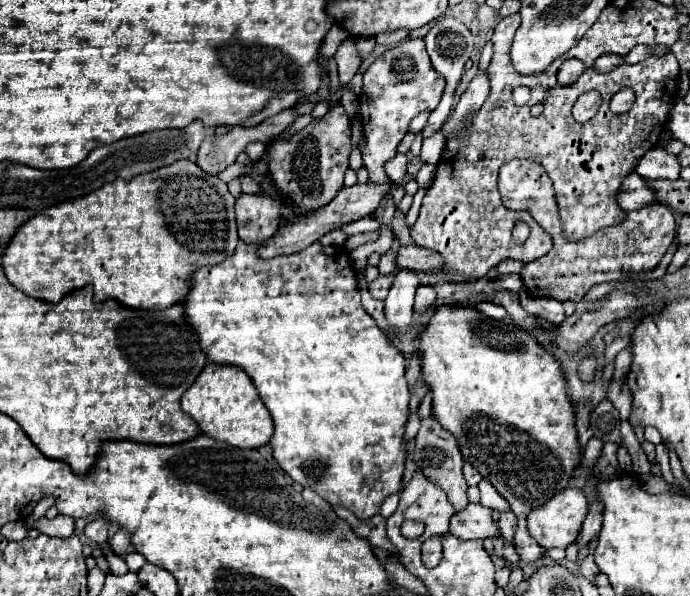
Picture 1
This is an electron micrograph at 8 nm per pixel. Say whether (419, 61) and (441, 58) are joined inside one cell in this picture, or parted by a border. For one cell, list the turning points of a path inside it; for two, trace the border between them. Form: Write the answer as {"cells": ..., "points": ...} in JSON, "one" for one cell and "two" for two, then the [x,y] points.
{"cells":"two","points":[[423,39],[427,54],[430,56],[431,66],[445,79],[445,89],[440,99],[440,104],[431,112]]}

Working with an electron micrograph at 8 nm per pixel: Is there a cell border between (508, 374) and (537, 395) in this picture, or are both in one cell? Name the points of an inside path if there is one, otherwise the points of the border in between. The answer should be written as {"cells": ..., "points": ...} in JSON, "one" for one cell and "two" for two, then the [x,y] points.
{"cells":"one","points":[[521,390]]}

